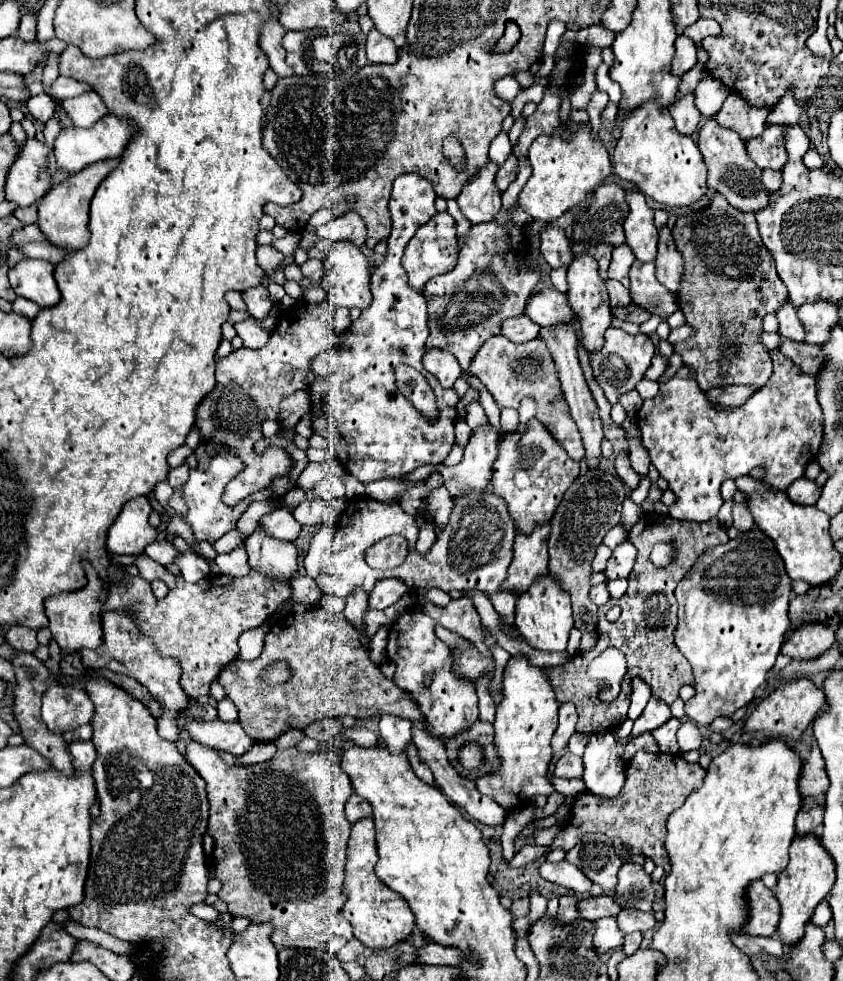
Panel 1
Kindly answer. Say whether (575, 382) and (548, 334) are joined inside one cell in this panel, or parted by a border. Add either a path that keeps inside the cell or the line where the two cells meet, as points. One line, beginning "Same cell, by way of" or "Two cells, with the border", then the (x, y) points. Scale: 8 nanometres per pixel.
Same cell, by way of (564, 361)

